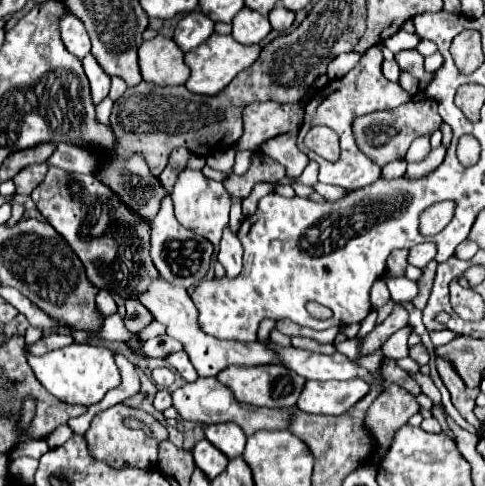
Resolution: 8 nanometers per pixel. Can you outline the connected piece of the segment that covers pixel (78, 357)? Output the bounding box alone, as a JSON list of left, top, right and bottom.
[24,343,121,407]

